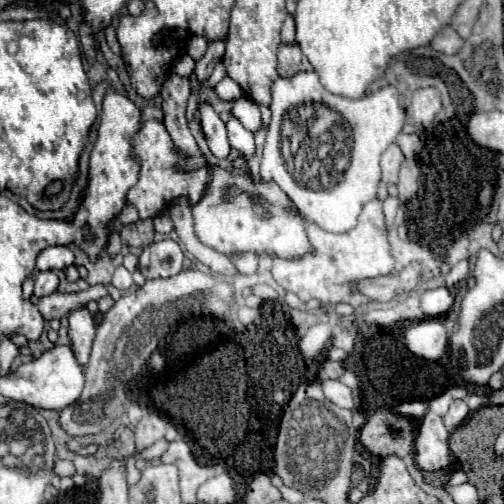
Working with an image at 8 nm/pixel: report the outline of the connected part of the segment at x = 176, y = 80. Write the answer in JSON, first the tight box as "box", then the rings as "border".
{"box":[162,72,206,168],"border":[[[170,72],[162,86],[164,126],[170,132],[174,144],[176,144],[176,150],[184,152],[184,160],[180,162],[180,168],[200,168],[200,164],[206,164],[206,158],[200,152],[196,140],[192,138],[192,134],[186,126],[188,98],[190,98],[188,78],[180,78],[178,74]]]}

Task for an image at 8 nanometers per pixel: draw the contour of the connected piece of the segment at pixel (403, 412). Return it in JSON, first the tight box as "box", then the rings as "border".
{"box":[392,402,426,418],"border":[[[402,402],[396,404],[392,410],[404,418],[420,418],[424,414],[424,408],[426,408],[424,402]]]}

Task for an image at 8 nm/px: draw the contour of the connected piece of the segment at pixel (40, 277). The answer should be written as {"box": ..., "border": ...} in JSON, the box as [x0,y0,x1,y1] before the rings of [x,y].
{"box":[34,272,58,298],"border":[[[38,272],[36,278],[34,278],[34,296],[36,298],[42,298],[42,296],[48,296],[56,290],[58,286],[58,276],[54,272]]]}

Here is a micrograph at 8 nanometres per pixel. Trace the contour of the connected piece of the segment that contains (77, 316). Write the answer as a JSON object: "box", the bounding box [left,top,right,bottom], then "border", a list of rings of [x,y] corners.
{"box":[68,306,96,368],"border":[[[86,306],[72,310],[68,316],[68,336],[70,336],[70,346],[76,354],[76,360],[80,366],[86,368],[90,362],[90,352],[92,352],[92,342],[96,336],[96,324],[92,314],[88,312]]]}

